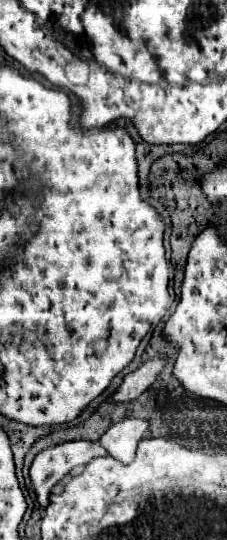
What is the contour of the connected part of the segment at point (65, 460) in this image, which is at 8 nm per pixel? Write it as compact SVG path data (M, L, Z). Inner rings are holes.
M70 441L40 451L30 467L30 479L40 503L40 509L48 505L50 489L66 477L74 467L86 465L94 457L102 457L106 451L100 443L92 441Z

